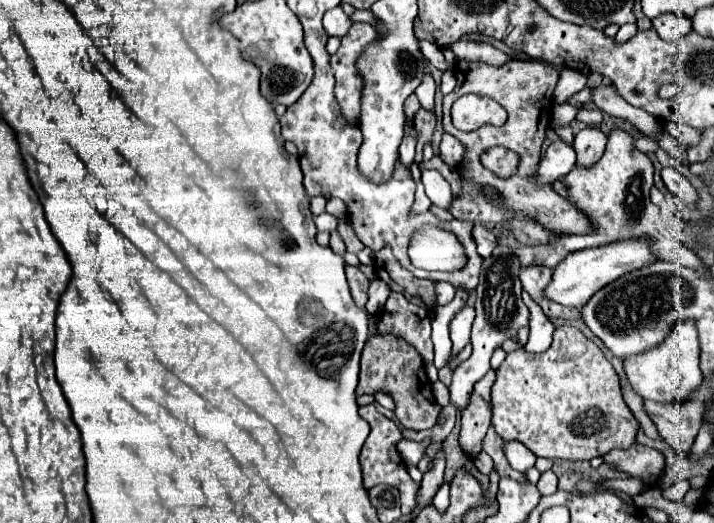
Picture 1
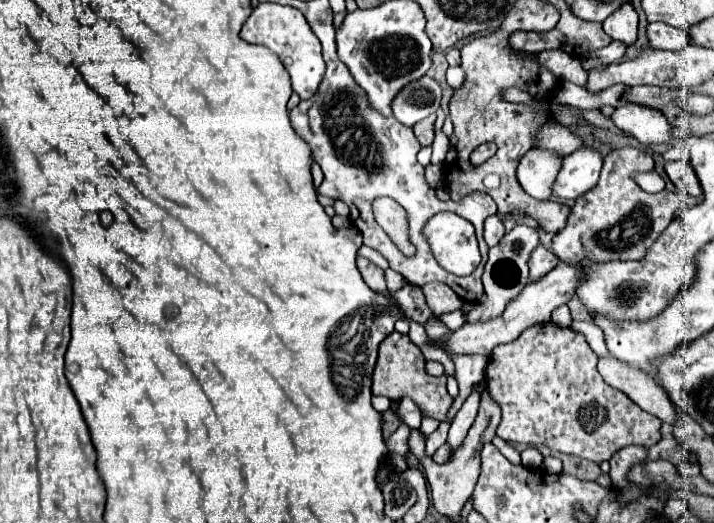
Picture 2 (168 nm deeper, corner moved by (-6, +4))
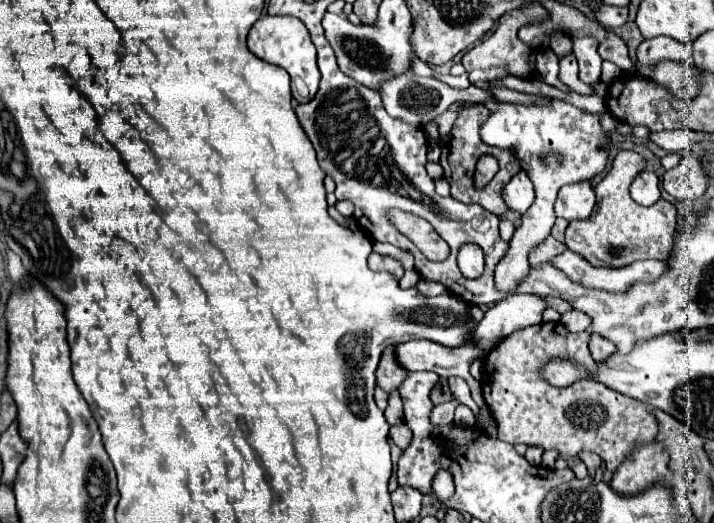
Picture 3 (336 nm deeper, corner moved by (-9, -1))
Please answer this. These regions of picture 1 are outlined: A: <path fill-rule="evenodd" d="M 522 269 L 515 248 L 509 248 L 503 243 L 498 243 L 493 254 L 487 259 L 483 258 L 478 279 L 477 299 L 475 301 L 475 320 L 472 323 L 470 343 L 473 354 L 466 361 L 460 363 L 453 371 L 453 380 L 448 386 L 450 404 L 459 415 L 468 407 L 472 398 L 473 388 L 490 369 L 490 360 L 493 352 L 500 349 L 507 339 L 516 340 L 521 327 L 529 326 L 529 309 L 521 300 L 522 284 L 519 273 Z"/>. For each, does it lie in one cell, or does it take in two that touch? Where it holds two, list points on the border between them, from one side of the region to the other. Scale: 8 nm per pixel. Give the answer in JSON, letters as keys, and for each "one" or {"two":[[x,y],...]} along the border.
{"A":"one"}

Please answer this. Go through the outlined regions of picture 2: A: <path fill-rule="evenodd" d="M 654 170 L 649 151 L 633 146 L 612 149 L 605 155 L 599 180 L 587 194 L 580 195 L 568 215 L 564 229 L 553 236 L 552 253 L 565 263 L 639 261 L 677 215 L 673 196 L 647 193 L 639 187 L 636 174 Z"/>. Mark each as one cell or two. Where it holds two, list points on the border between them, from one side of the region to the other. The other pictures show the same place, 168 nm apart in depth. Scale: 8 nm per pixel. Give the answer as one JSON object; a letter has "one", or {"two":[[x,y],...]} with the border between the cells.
{"A":"one"}

